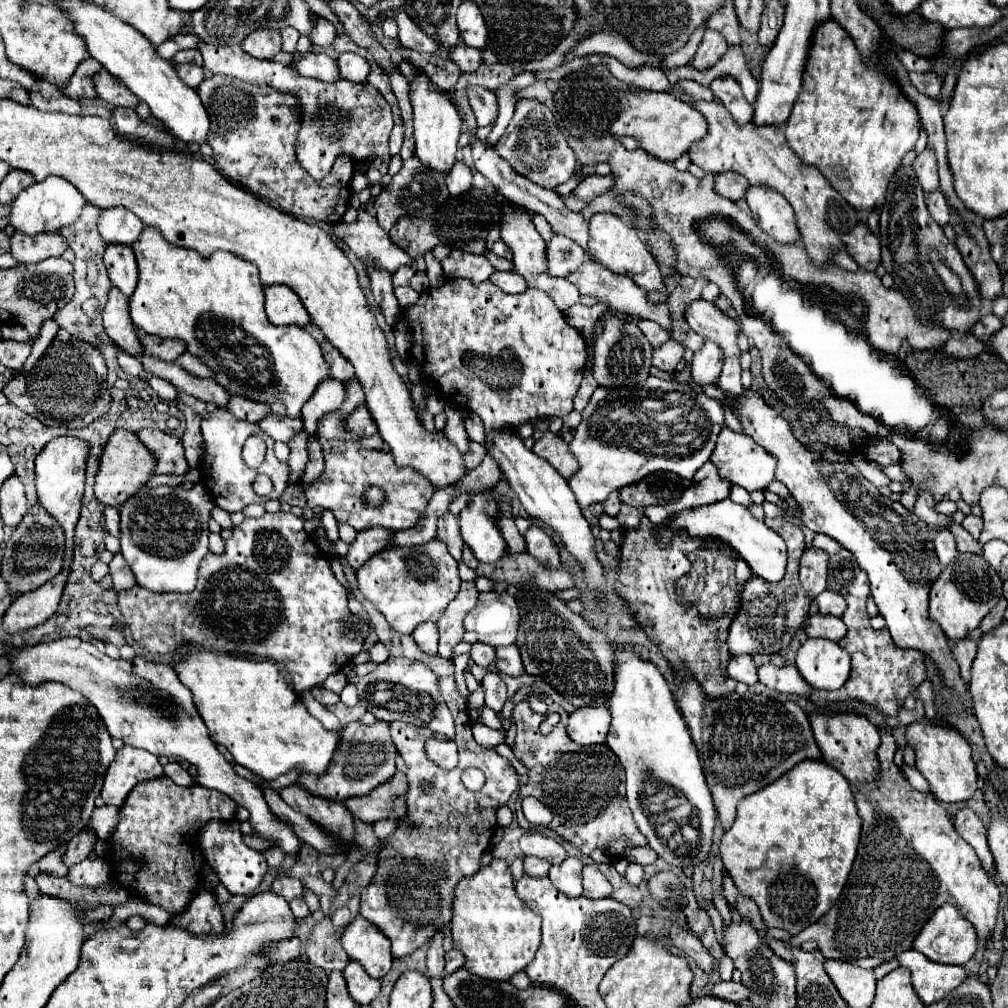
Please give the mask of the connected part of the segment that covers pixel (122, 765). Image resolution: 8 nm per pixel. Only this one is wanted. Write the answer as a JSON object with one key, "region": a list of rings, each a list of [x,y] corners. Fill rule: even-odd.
{"region":[[[123,746],[121,750],[117,750],[113,764],[107,768],[101,798],[105,800],[105,804],[121,806],[135,784],[159,778],[161,774],[163,766],[159,764],[157,756],[133,746]]]}

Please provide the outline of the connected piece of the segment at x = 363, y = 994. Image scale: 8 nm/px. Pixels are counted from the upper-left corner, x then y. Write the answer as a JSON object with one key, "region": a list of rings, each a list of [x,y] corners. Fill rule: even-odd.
{"region":[[[349,960],[349,964],[343,970],[343,978],[347,982],[347,990],[349,990],[351,998],[357,1004],[369,1004],[373,998],[377,998],[379,986],[381,986],[379,980],[369,978],[365,968],[359,962]]]}

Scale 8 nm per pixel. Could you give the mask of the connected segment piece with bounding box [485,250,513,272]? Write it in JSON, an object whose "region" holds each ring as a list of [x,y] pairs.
{"region":[[[487,250],[487,254],[485,254],[487,258],[489,258],[489,262],[495,266],[495,270],[501,270],[501,272],[505,272],[505,270],[513,270],[513,262],[511,260],[505,260],[505,258],[499,258],[499,256],[495,256],[493,252],[489,252]]]}

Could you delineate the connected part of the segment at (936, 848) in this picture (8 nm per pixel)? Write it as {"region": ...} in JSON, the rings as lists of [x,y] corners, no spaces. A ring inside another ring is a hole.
{"region":[[[881,730],[881,746],[879,746],[879,750],[877,750],[879,762],[881,762],[881,778],[879,778],[881,782],[871,784],[871,786],[863,786],[863,788],[853,788],[855,800],[857,800],[857,808],[859,808],[859,816],[861,816],[861,820],[863,820],[861,844],[859,844],[859,852],[857,852],[853,870],[851,870],[851,874],[849,874],[849,880],[847,880],[847,884],[845,884],[845,888],[843,888],[843,892],[841,892],[837,904],[835,904],[825,916],[821,916],[821,920],[817,920],[817,924],[811,924],[809,928],[805,928],[803,932],[797,934],[797,946],[801,946],[805,940],[815,940],[825,958],[851,962],[851,964],[857,964],[857,966],[861,966],[861,968],[877,968],[877,966],[883,964],[885,960],[897,958],[897,954],[909,950],[911,944],[913,944],[913,940],[915,940],[915,936],[919,934],[919,930],[925,926],[934,911],[942,904],[949,902],[959,909],[959,912],[965,916],[965,920],[969,920],[969,922],[975,926],[975,930],[977,930],[977,942],[979,942],[981,946],[985,946],[985,948],[991,950],[991,944],[993,944],[993,929],[999,911],[999,886],[997,886],[997,882],[995,882],[993,876],[985,874],[983,864],[977,860],[977,854],[973,852],[973,848],[969,848],[969,844],[965,844],[965,840],[961,840],[961,836],[955,832],[955,828],[953,828],[953,824],[951,824],[951,820],[949,820],[945,808],[943,808],[933,796],[921,794],[921,792],[917,792],[915,788],[911,788],[911,784],[905,780],[903,772],[901,772],[901,770],[895,766],[895,762],[893,762],[895,750],[897,750],[897,746],[895,746],[893,736],[891,736],[889,732],[885,732],[885,730]]]}

